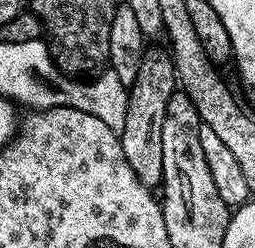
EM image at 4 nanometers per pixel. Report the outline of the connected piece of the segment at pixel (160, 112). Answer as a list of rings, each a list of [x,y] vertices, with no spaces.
[[[148,50],[141,61],[141,70],[137,81],[127,93],[125,109],[125,129],[119,132],[121,149],[125,149],[125,161],[137,173],[137,181],[152,189],[158,188],[163,181],[161,165],[161,124],[165,121],[165,108],[169,106],[169,97],[177,94],[175,61],[166,50]]]

